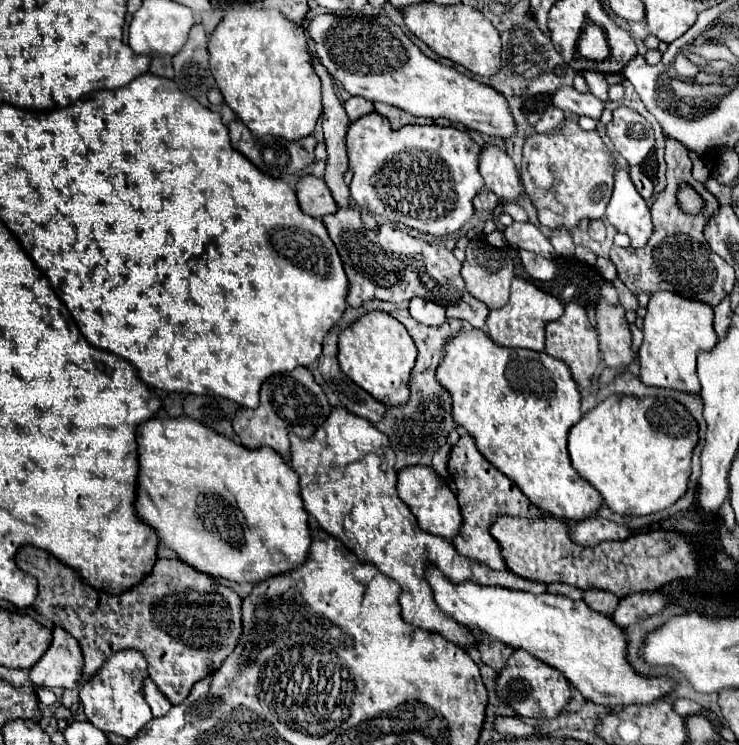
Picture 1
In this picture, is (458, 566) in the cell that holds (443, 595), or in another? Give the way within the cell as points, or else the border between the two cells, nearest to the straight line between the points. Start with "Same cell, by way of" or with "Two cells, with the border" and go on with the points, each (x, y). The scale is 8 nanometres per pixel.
Two cells, with the border (428, 565), (438, 567), (444, 573), (444, 576), (447, 576), (447, 579), (450, 579), (450, 582), (454, 584), (468, 580), (480, 584)

